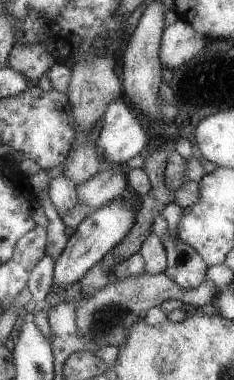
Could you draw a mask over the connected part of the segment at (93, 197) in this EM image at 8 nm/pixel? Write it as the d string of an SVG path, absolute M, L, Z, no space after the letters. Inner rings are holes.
M126 164L102 168L91 180L77 186L80 200L86 202L93 212L113 199L121 199L130 190L128 169Z

